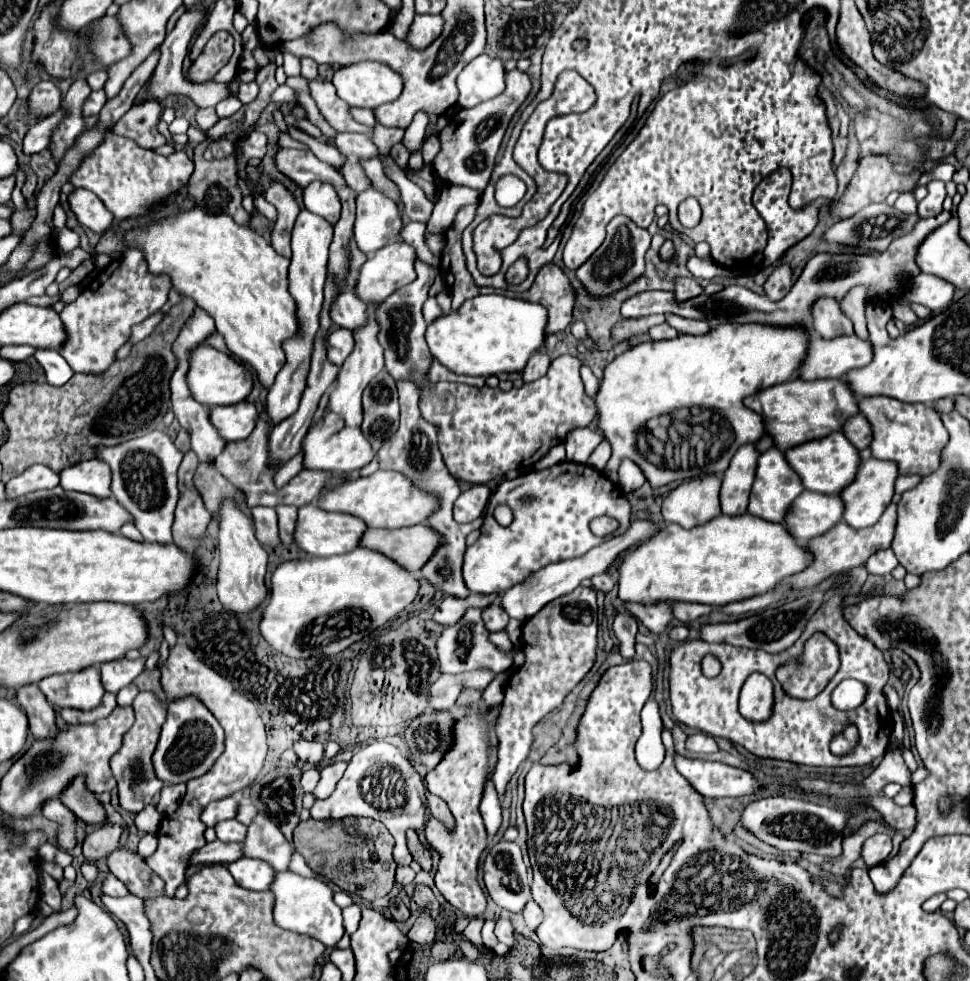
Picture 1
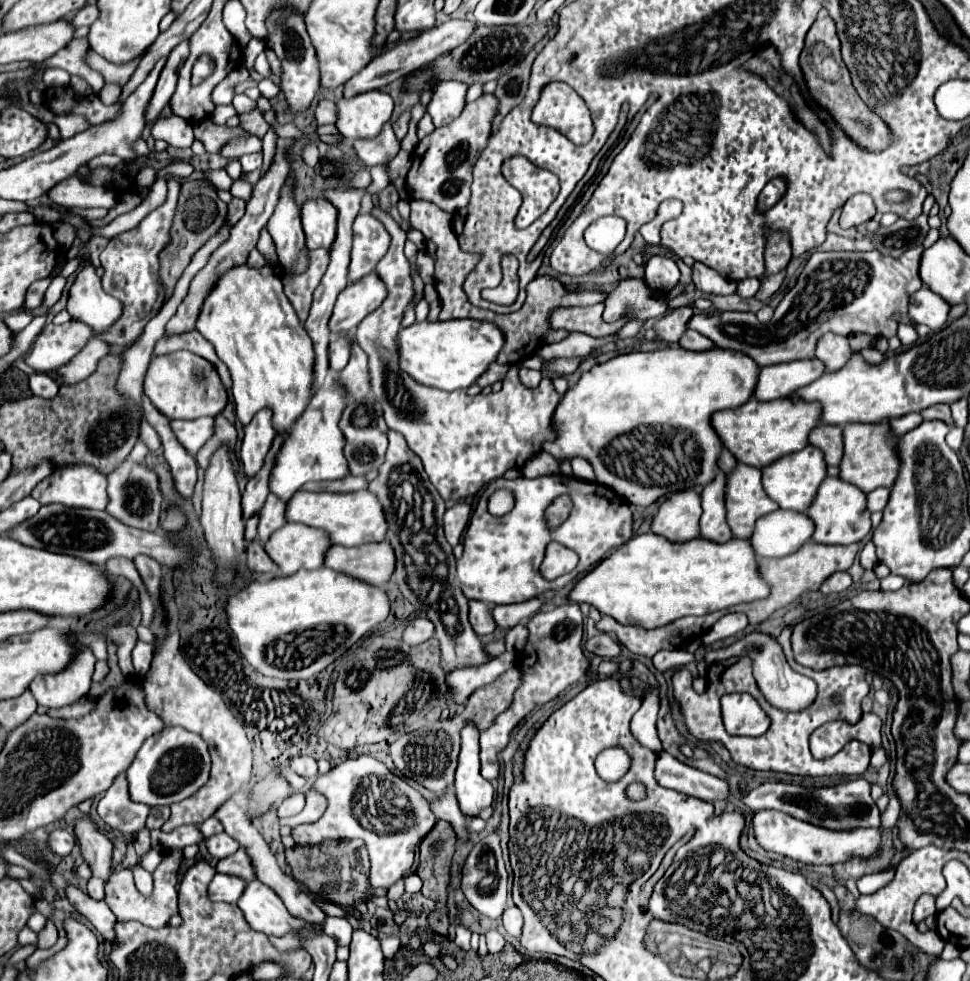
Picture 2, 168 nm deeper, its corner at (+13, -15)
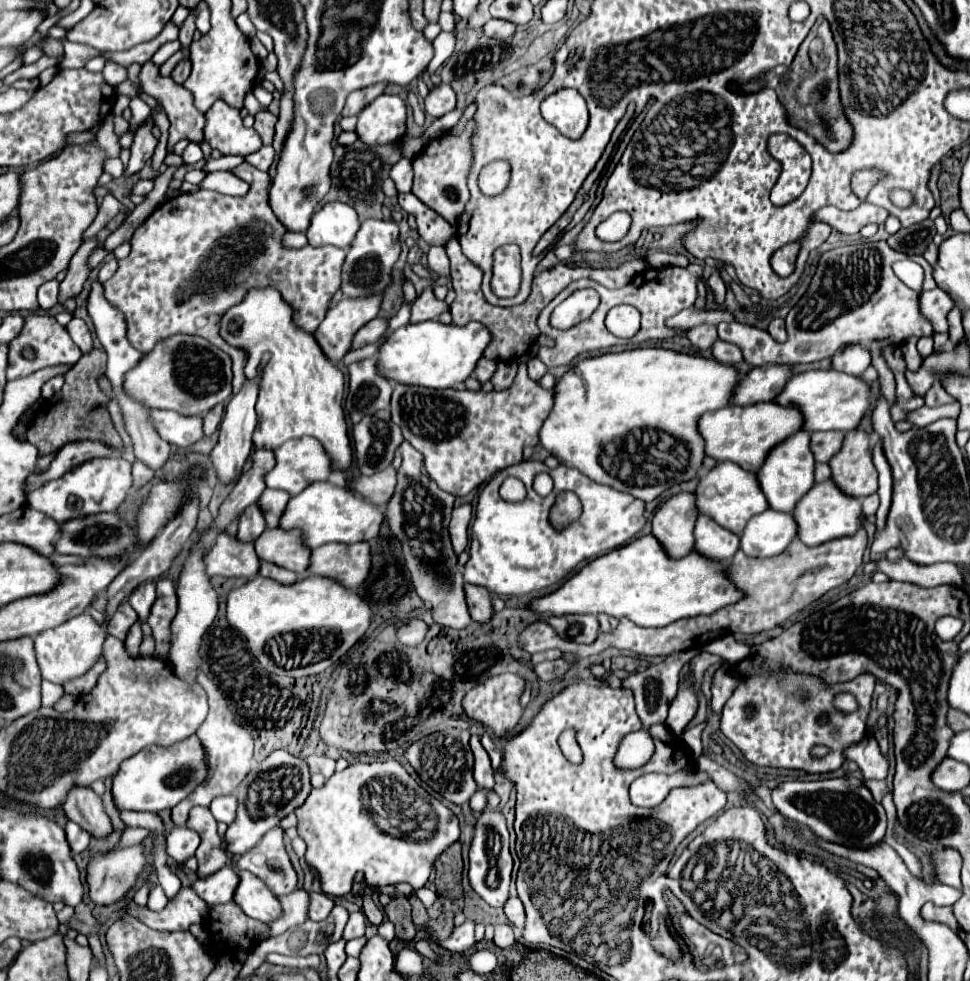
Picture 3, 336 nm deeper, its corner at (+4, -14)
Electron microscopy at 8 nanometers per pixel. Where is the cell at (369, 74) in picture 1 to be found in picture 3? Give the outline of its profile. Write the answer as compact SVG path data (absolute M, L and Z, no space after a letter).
M395 94L377 96L361 114L357 122L359 140L365 144L391 144L403 138L407 128L407 106Z

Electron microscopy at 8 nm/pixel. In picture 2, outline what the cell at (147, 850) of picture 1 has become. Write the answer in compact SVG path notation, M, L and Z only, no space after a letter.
M132 865L132 873L134 873L134 879L136 879L136 887L142 895L150 895L152 893L152 875L140 865Z

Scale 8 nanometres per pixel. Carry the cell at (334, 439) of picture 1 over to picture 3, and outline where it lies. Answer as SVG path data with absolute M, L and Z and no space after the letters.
M315 438L289 440L273 454L275 466L265 476L265 486L285 490L291 496L303 492L311 482L327 480L333 472L329 456Z

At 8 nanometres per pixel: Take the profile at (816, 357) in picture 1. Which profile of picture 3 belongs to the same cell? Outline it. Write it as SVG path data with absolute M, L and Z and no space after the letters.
M785 364L757 366L741 376L739 386L735 388L735 394L731 398L731 404L747 406L757 402L769 402L783 390L791 376L791 366Z

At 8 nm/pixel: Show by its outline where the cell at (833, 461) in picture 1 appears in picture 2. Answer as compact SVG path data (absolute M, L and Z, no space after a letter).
M806 447L798 453L786 455L772 465L762 469L762 485L766 493L780 505L780 509L792 509L792 511L808 511L810 503L816 499L820 483L828 477L826 463L822 463L822 451L818 447Z

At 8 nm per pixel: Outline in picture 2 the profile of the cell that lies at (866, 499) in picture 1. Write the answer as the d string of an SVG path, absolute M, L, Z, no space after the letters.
M840 477L824 479L824 483L818 489L818 499L814 499L814 503L810 505L808 515L816 525L812 541L826 543L826 545L860 543L872 529L870 511L866 511L866 493Z

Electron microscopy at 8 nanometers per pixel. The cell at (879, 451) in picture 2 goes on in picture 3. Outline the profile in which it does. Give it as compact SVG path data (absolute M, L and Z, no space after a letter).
M851 430L845 434L843 446L839 454L835 454L829 462L831 468L831 480L839 484L839 490L843 494L851 494L851 498L865 498L873 492L877 492L877 470L871 466L871 450L869 450L869 436L863 430Z

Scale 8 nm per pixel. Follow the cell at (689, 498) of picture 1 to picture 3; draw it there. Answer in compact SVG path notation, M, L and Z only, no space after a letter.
M679 492L655 512L651 534L655 534L671 558L683 558L693 550L695 520L695 494Z

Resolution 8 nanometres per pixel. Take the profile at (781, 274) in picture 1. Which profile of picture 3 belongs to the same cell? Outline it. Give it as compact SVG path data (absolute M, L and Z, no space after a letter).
M773 318L771 324L769 324L769 330L767 330L775 342L785 342L787 340L787 332L785 332L785 322L781 318Z

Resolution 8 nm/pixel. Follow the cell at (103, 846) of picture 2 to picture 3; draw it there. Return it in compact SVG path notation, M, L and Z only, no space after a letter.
M75 786L75 790L69 790L63 810L71 822L77 822L91 836L107 836L113 830L101 798L89 786Z

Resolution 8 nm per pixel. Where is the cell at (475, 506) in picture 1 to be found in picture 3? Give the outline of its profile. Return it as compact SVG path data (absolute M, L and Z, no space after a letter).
M463 504L457 506L451 514L451 522L449 522L449 536L451 536L451 544L455 554L461 554L467 548L467 528L471 522L471 504Z

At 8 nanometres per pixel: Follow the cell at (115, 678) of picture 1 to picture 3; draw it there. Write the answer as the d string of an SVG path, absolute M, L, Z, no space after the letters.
M125 602L125 604L121 604L119 608L117 608L117 612L113 614L113 618L111 618L111 622L109 622L109 634L113 634L115 638L125 638L125 634L127 634L127 630L129 630L129 626L133 624L137 620L137 612L131 608L131 604L129 602Z

